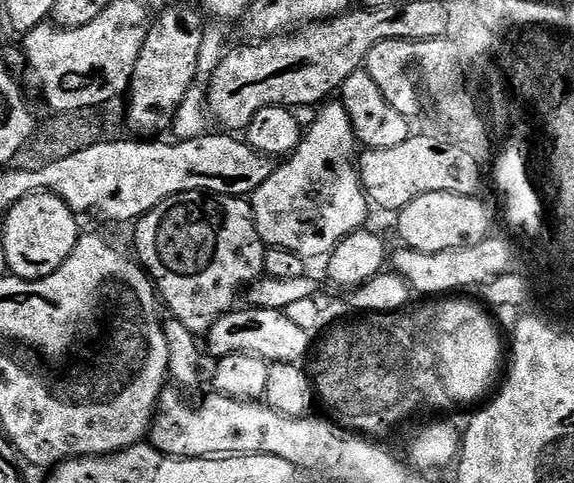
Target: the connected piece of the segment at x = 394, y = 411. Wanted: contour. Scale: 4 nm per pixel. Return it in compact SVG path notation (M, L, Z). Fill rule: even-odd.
M462 296L427 299L424 305L416 304L398 313L363 315L358 318L360 321L347 321L331 334L328 332L320 345L318 342L315 366L310 366L309 376L316 398L321 405L323 401L325 408L332 409L330 420L342 429L350 429L368 439L383 439L379 437L422 409L432 409L435 415L439 415L442 409L459 409L474 401L482 402L487 388L495 381L499 356L502 353L504 356L505 349L499 346L499 333L491 322L491 313L482 304L474 305L459 297Z

